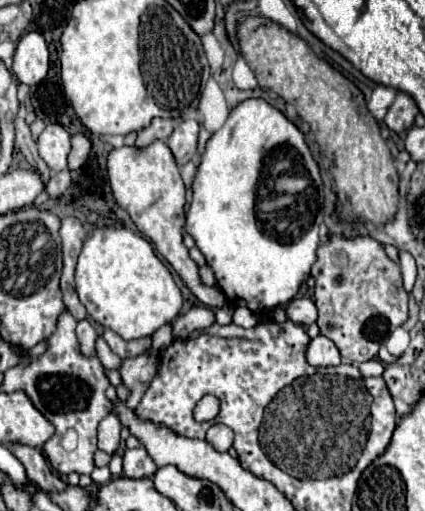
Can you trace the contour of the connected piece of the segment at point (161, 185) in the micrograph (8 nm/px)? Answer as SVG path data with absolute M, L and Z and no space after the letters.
M155 140L145 148L119 146L107 156L107 176L117 204L129 212L131 220L143 236L147 236L157 252L179 272L189 290L209 308L217 310L225 304L225 294L219 288L207 288L199 282L197 264L189 258L183 244L183 206L185 206L185 186L179 174L179 166L173 160L171 150L165 142Z

